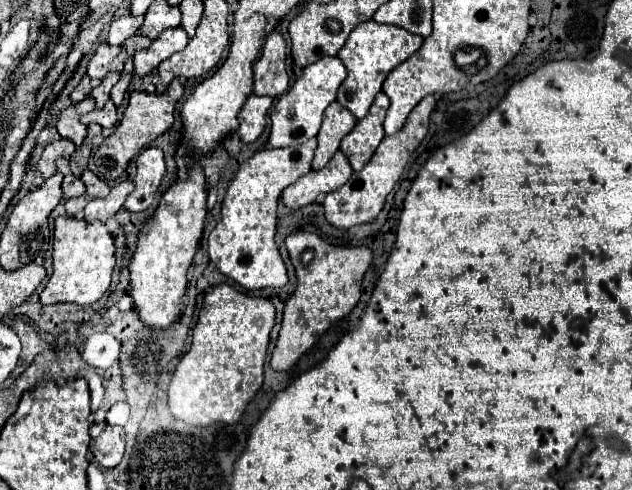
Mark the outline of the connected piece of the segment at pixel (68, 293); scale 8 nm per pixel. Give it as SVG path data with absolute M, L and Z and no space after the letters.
M58 217L54 221L54 271L48 285L40 293L42 305L78 303L90 305L98 301L110 287L114 269L114 237L104 223L86 223L84 219Z

